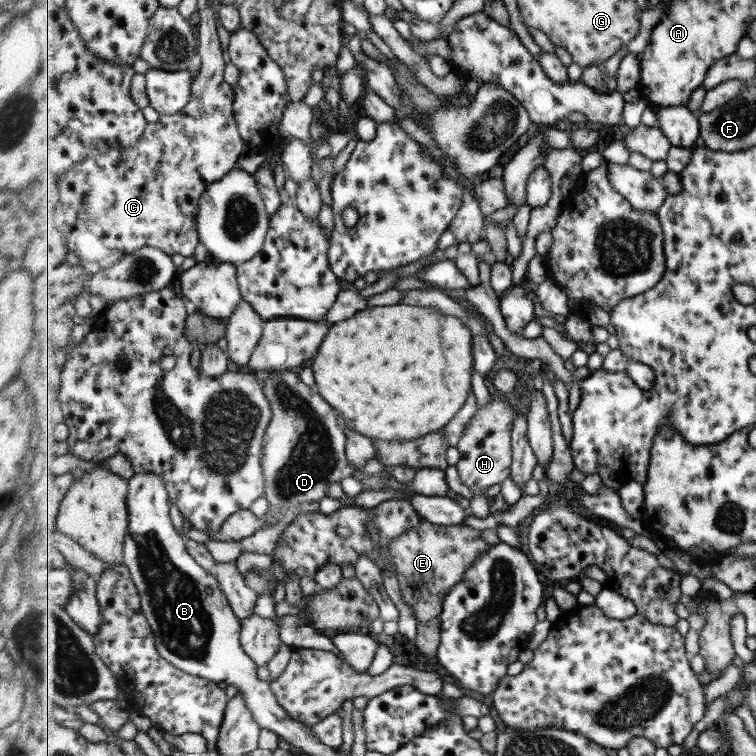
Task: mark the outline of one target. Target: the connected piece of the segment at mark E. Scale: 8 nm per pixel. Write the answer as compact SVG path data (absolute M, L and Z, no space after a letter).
M422 518L419 526L391 541L390 553L399 572L404 599L413 607L418 621L439 618L444 611L444 598L464 579L465 572L473 568L475 560L492 549L481 538L480 532L465 524L447 527Z

